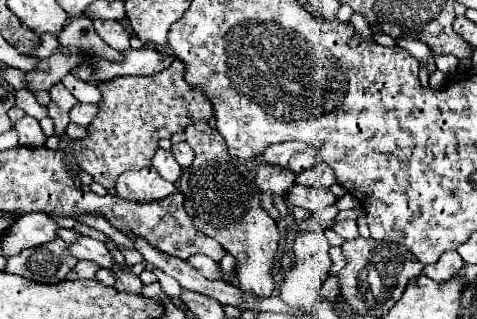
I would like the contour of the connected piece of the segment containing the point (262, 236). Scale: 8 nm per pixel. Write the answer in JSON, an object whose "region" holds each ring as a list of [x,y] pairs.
{"region":[[[196,121],[188,125],[184,133],[186,143],[196,153],[192,167],[184,169],[178,179],[188,215],[202,233],[216,239],[236,259],[238,289],[254,297],[270,297],[274,291],[270,269],[274,265],[280,231],[276,221],[260,207],[260,191],[256,189],[252,171],[248,171],[242,161],[228,155],[224,139],[212,121]]]}

